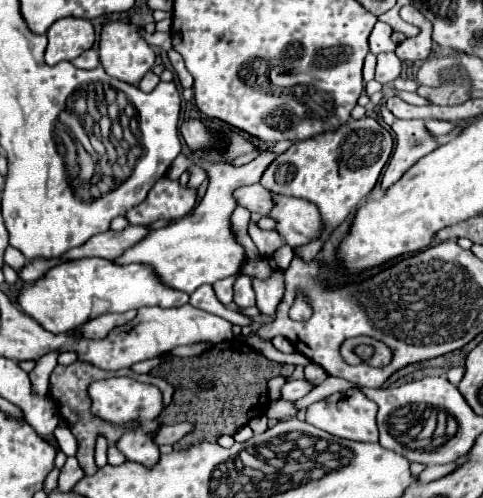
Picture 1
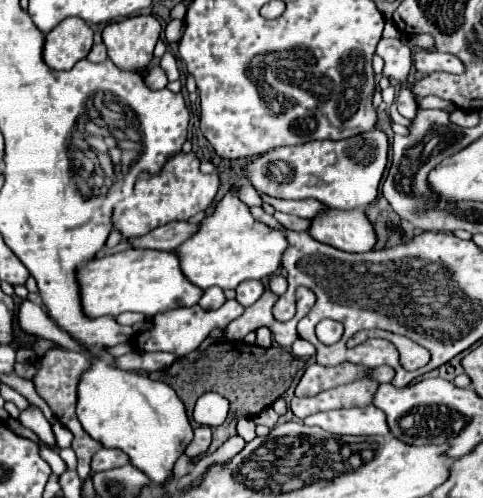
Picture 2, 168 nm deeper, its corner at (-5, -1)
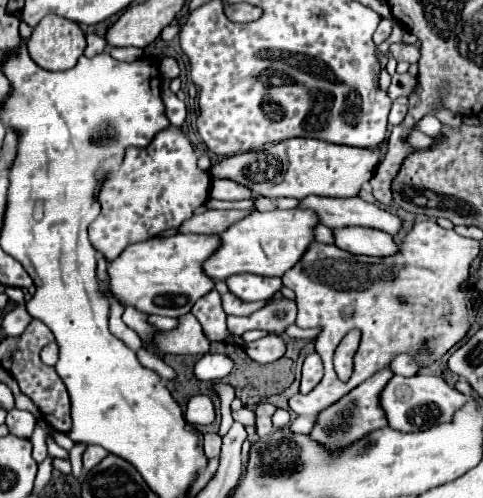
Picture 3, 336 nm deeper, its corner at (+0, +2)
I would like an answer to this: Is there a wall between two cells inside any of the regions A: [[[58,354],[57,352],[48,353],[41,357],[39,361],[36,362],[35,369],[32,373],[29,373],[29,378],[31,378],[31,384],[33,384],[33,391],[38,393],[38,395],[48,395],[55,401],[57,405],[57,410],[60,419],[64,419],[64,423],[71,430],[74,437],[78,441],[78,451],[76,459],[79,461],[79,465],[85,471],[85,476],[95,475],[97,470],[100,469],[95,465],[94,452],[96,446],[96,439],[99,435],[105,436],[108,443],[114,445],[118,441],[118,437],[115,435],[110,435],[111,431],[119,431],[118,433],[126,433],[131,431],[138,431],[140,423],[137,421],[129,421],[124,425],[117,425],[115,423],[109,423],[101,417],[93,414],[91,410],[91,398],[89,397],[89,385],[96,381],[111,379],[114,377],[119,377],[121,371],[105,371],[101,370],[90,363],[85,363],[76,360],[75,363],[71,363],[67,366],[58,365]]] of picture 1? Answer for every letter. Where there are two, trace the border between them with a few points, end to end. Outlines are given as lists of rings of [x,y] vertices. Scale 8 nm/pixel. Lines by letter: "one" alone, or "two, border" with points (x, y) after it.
A: two, border (57, 364), (49, 375), (49, 393)

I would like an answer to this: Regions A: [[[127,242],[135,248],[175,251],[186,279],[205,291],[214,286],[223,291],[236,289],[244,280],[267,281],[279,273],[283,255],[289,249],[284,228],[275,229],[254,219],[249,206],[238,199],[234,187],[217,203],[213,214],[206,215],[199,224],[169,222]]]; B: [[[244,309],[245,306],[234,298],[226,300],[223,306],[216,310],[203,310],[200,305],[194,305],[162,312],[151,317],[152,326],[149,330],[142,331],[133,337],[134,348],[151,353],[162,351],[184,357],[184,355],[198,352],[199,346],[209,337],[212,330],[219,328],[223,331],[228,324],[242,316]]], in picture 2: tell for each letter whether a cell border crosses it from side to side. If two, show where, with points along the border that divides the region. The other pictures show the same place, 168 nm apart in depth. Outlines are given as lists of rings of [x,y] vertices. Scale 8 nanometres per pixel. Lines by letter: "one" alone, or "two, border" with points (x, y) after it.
A: two, border (199, 224), (193, 235), (174, 250)
B: one

